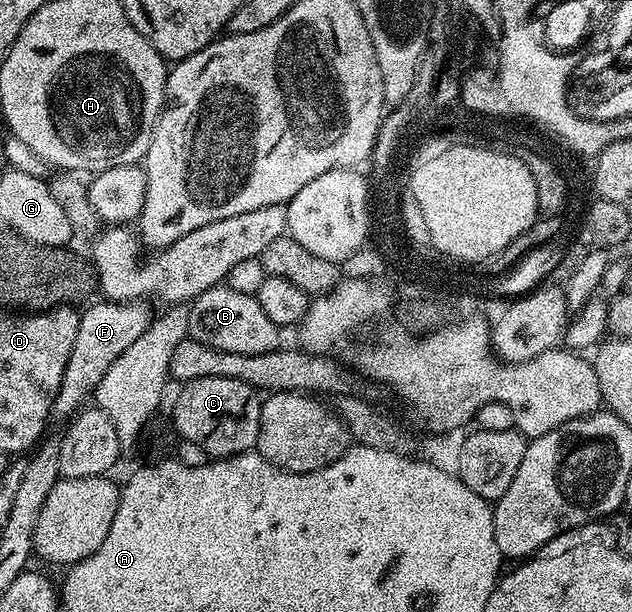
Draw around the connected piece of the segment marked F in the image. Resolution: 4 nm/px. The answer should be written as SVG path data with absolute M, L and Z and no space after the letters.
M93 302L88 305L93 307L85 306L80 311L78 337L74 337L74 349L70 349L70 361L66 361L66 373L62 373L62 385L58 385L58 393L54 397L53 420L67 420L75 416L95 396L96 386L102 377L106 377L106 369L110 369L110 365L114 365L114 361L118 361L118 357L126 353L126 349L130 349L130 345L134 345L134 341L138 341L138 337L142 337L152 324L154 312L148 308L151 306L147 302L99 302Z

